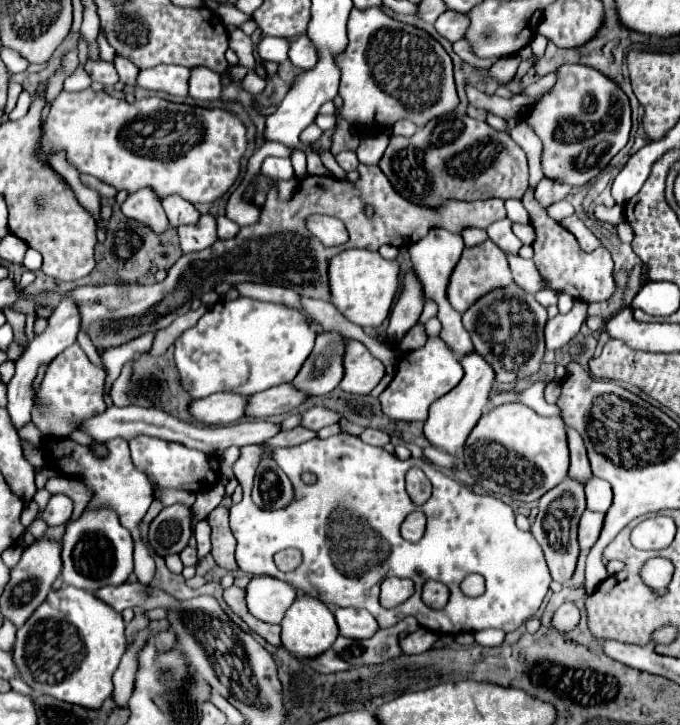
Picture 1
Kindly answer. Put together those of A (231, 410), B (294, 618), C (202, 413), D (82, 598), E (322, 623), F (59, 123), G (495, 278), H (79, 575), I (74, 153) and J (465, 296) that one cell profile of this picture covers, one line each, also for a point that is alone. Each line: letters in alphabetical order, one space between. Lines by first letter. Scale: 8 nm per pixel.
A C
B E
D
F I
G J
H

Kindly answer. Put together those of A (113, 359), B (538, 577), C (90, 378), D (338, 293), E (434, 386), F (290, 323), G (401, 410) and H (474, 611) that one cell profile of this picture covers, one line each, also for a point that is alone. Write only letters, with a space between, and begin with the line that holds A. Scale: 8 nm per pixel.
A
B H
C
D
E G
F

